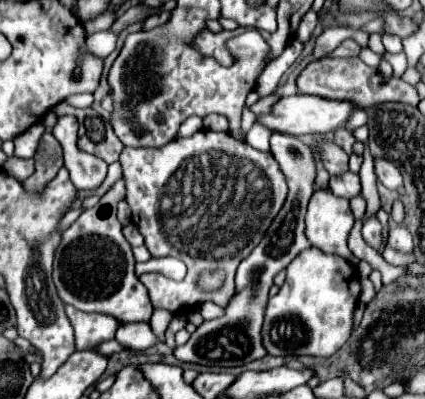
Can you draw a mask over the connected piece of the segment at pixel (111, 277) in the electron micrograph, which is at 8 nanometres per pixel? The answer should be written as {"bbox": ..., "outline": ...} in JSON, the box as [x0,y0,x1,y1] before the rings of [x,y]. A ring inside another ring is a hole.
{"bbox":[53,177,153,323],"outline":[[[121,177],[95,207],[83,211],[81,217],[67,231],[63,231],[63,241],[55,251],[53,281],[61,299],[81,311],[107,313],[121,319],[123,323],[149,321],[153,305],[149,301],[145,285],[141,285],[135,275],[131,245],[125,241],[121,233],[121,223],[117,221],[117,203],[123,199],[125,181]],[[79,277],[83,277],[85,281],[81,281]]]}

